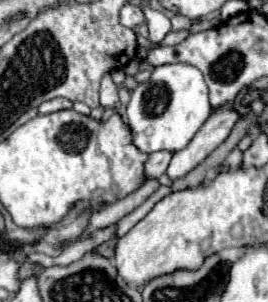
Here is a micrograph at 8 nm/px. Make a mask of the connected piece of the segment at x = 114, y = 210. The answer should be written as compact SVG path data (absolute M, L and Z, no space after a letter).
M151 178L151 180L147 180L139 190L135 190L133 194L129 194L129 198L117 200L117 202L113 202L113 204L109 204L109 206L103 206L99 212L93 212L91 218L89 218L89 224L87 224L87 228L85 228L85 232L81 234L79 240L89 238L95 230L113 226L113 224L119 222L123 216L127 216L129 212L133 212L139 204L143 204L157 188L159 188L159 180Z

